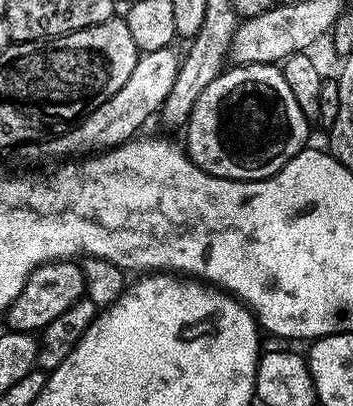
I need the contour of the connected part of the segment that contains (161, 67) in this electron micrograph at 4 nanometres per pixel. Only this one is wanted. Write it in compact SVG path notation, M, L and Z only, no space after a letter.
M172 48L143 53L136 61L134 74L130 74L130 78L126 78L126 82L123 84L122 90L118 90L118 94L106 98L106 102L102 102L102 106L98 106L98 110L91 112L69 132L63 132L61 136L53 136L43 142L29 143L26 151L36 160L60 162L65 158L84 158L89 154L99 154L133 139L139 133L136 131L151 116L153 119L159 113L162 102L166 102L166 94L170 94L170 90L174 87L174 80L180 70L181 62L181 57L175 56L174 53Z

